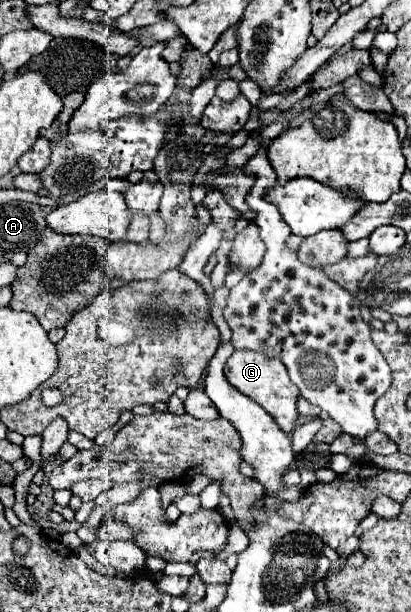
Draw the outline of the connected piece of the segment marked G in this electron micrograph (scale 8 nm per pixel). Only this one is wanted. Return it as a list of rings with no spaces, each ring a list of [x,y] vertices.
[[[235,350],[225,364],[225,378],[241,394],[255,400],[261,408],[265,408],[269,414],[273,414],[275,422],[281,426],[281,430],[285,430],[285,434],[291,434],[295,430],[295,424],[297,424],[297,418],[299,418],[299,412],[297,412],[299,390],[291,382],[285,366],[279,358],[267,358],[263,352]]]

